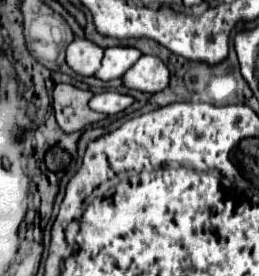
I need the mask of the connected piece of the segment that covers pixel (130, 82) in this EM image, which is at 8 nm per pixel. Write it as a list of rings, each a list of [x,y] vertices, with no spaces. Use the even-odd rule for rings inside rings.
[[[142,55],[132,69],[124,75],[124,85],[130,89],[146,91],[146,93],[158,93],[162,91],[170,81],[168,67],[160,57],[154,55]]]

